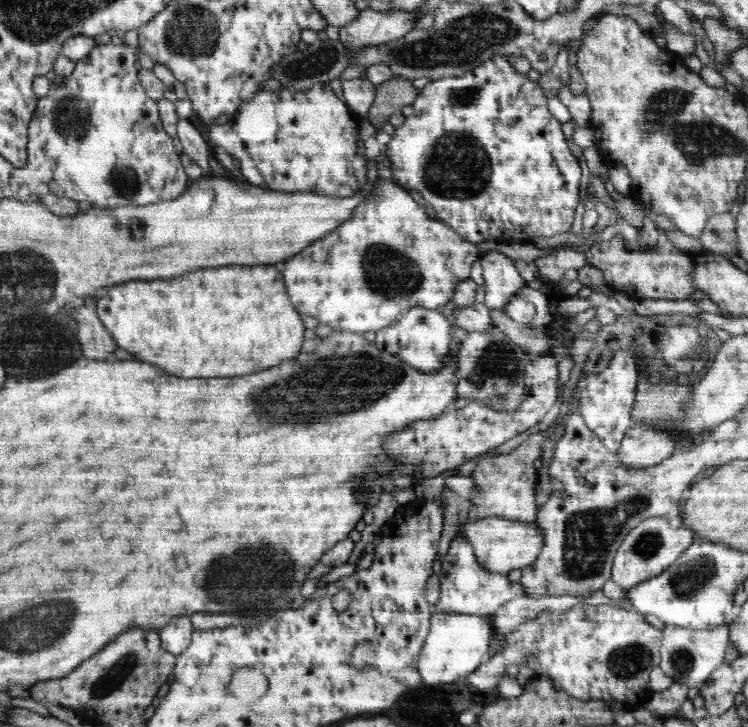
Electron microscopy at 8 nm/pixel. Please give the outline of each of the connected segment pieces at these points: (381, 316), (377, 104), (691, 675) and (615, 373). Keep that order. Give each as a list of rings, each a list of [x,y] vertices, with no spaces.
[[[384,179],[347,221],[284,262],[283,275],[289,299],[301,315],[313,316],[336,330],[377,333],[402,320],[414,306],[441,311],[450,302],[456,284],[470,278],[470,268],[479,257],[473,242],[463,239],[450,225],[436,218],[415,194]]]
[[[396,75],[392,80],[375,86],[375,97],[366,115],[359,117],[359,122],[368,120],[376,129],[380,129],[394,114],[398,114],[403,106],[411,105],[419,89],[412,85],[412,80]]]
[[[665,625],[660,645],[661,662],[659,667],[674,683],[694,687],[703,684],[712,672],[723,666],[726,648],[729,643],[728,625],[720,625],[706,630],[696,630],[678,625]]]
[[[628,349],[615,350],[608,366],[600,372],[581,376],[576,384],[576,393],[580,393],[580,415],[585,425],[601,440],[601,442],[616,454],[620,450],[626,431],[633,426],[632,410],[636,400],[638,373],[635,360]]]

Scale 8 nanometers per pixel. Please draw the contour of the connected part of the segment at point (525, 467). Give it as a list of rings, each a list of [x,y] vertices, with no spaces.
[[[536,432],[527,436],[524,442],[520,442],[509,454],[498,454],[498,456],[488,456],[488,458],[479,459],[474,471],[470,474],[475,482],[475,492],[472,497],[472,508],[468,514],[468,521],[476,523],[481,519],[489,517],[512,519],[520,522],[536,523],[536,484],[538,484],[538,474],[534,467],[534,460],[542,456],[541,447],[543,445],[543,432]]]

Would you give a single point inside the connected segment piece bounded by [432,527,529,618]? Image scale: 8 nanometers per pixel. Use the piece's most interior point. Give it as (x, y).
(465, 588)

